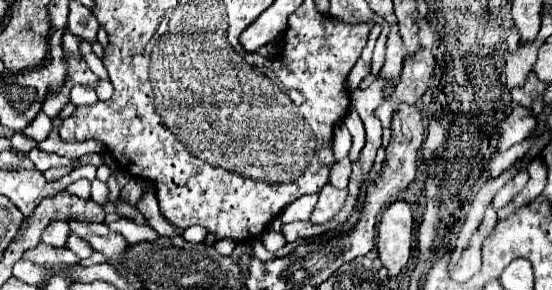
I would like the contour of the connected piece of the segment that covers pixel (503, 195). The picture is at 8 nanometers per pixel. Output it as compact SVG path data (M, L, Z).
M524 170L524 172L520 172L518 176L514 176L514 178L496 194L496 198L492 200L492 208L494 208L494 210L504 208L504 206L526 186L526 182L528 182L528 172Z

